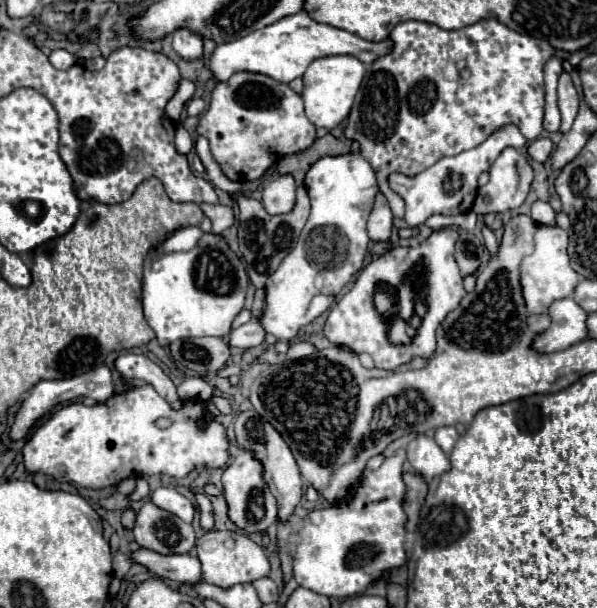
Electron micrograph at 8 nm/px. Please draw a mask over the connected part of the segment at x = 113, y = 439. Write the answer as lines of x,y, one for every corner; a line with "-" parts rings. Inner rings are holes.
149,385
113,395
105,403
93,407
69,403
31,433
23,447
25,467
27,471
41,471
59,481
71,481
91,489
115,487
131,475
167,473
185,477
197,465
223,467
229,459
225,427
217,421
203,427
199,423
201,417
203,403
187,401
179,411
173,411
-
161,417
171,417
173,425
169,429
159,429
155,421

